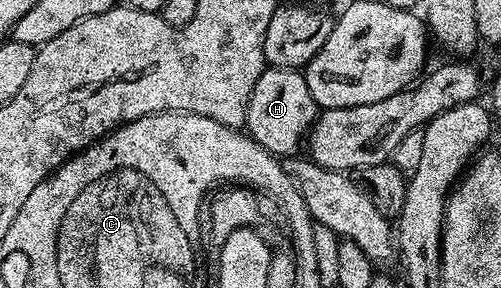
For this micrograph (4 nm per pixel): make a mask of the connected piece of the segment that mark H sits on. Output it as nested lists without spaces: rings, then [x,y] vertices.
[[[266,66],[259,81],[255,81],[255,89],[251,89],[245,127],[249,138],[272,155],[293,157],[298,154],[297,146],[300,143],[302,146],[318,114],[318,105],[311,97],[311,89],[307,89],[307,81],[301,71]]]

